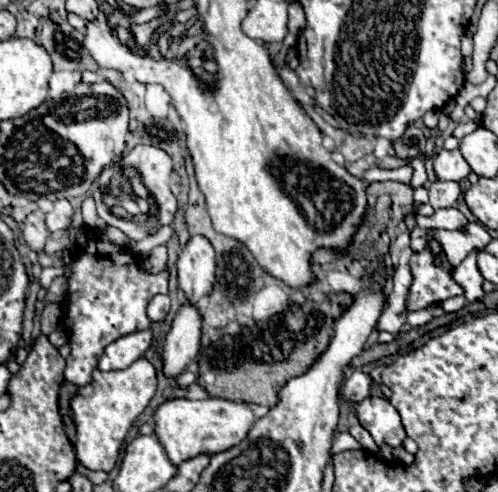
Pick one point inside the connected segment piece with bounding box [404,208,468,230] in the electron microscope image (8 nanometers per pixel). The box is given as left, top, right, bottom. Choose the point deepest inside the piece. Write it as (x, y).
(448, 218)

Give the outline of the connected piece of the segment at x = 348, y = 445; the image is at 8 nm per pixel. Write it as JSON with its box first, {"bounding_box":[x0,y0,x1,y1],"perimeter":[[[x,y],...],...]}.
{"bounding_box":[332,432,362,454],"perimeter":[[[342,432],[342,434],[336,434],[334,438],[334,446],[332,446],[332,454],[334,452],[342,452],[342,450],[358,450],[362,449],[360,442],[356,442],[356,438],[352,438],[348,432]]]}

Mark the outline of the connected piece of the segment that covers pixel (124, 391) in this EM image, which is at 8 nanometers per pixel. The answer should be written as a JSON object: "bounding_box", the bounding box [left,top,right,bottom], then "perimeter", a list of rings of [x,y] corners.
{"bounding_box":[72,358,156,472],"perimeter":[[[140,358],[126,370],[102,372],[94,370],[92,384],[78,388],[78,394],[72,398],[72,416],[76,420],[76,456],[78,462],[88,470],[104,470],[110,472],[116,462],[120,448],[136,422],[136,418],[144,412],[150,398],[156,392],[156,370],[146,360]]]}

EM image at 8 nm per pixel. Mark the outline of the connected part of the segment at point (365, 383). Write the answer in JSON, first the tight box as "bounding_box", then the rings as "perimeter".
{"bounding_box":[342,370,372,402],"perimeter":[[[354,370],[350,378],[344,380],[342,384],[342,394],[350,402],[362,402],[364,398],[372,396],[372,378],[360,370]]]}

